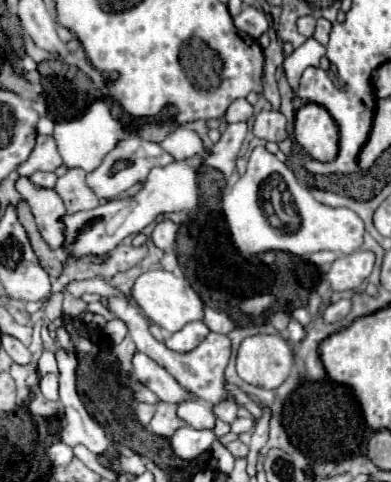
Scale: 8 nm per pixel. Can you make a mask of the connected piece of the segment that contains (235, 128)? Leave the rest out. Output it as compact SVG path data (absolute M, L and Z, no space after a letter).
M246 123L228 125L220 141L204 149L202 161L214 169L220 169L226 177L230 177L236 167L236 157L238 157L244 137L246 137Z

